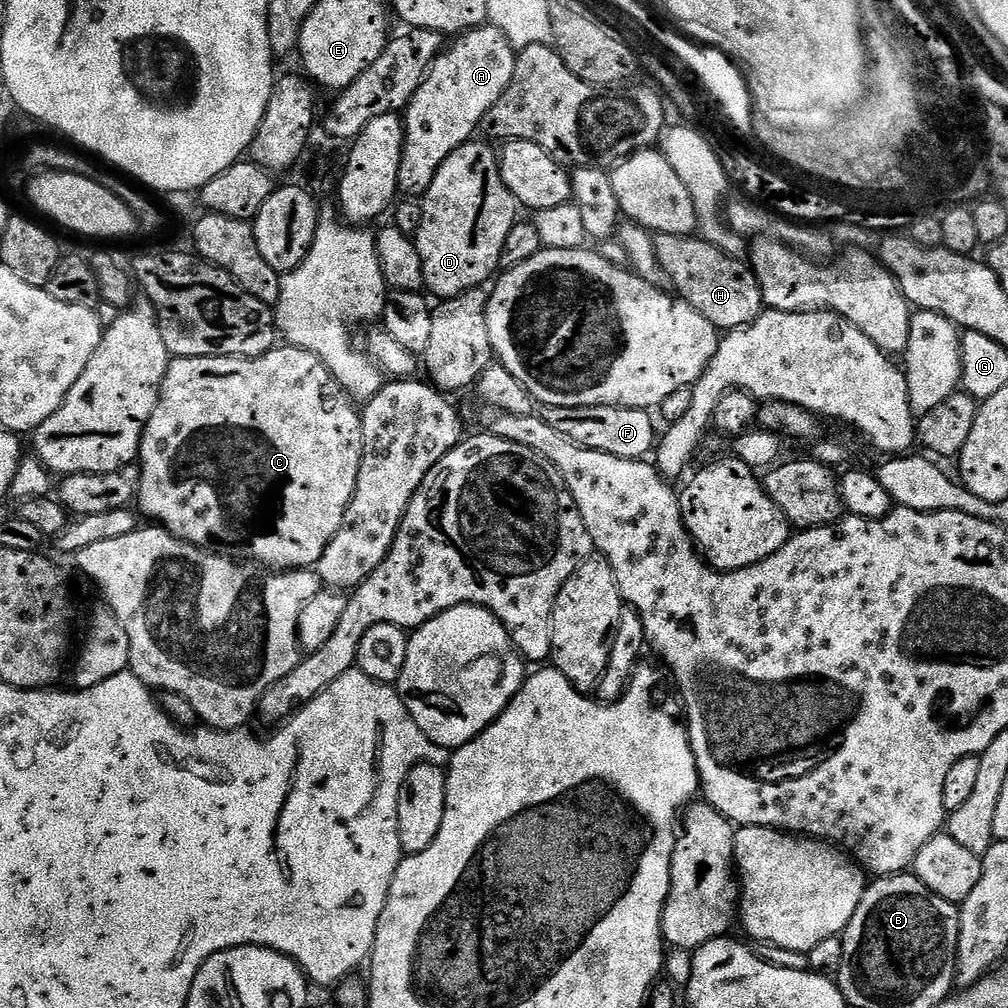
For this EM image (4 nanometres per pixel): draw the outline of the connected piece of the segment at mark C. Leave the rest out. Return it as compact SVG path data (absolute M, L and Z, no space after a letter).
M277 346L272 348L266 354L262 354L258 358L242 358L241 356L182 356L173 359L168 365L164 382L160 385L160 397L154 406L154 414L150 414L150 422L144 427L144 437L140 443L140 454L138 457L138 465L141 472L141 488L138 493L138 503L140 502L139 511L149 516L149 521L155 522L157 525L163 526L172 536L177 536L180 540L184 540L188 544L193 544L199 548L207 548L215 550L217 553L223 554L231 559L241 562L255 564L259 567L269 570L308 570L315 566L322 558L322 554L326 550L326 546L330 546L330 542L334 538L334 534L338 534L338 530L342 526L342 518L346 518L346 510L352 501L354 494L354 486L358 482L358 466L362 462L362 454L364 453L364 439L362 438L362 422L360 421L361 409L354 403L353 397L345 392L344 387L337 382L334 374L330 374L330 370L324 363L320 361L314 354L310 354L301 348L293 348L291 346Z

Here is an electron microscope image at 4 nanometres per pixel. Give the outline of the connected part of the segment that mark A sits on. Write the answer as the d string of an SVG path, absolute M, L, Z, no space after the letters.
M494 26L475 28L461 34L440 53L440 57L430 66L422 86L418 86L414 98L410 98L408 107L402 113L404 149L402 166L398 166L398 193L401 197L414 201L423 198L430 190L430 182L434 182L434 174L438 174L438 166L442 166L442 162L446 162L446 158L450 158L454 150L469 143L475 137L472 135L477 135L490 106L494 106L494 102L502 98L506 86L510 86L514 78L517 55L517 49L512 47L508 35Z

